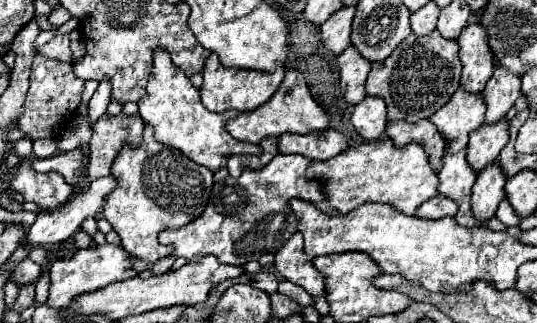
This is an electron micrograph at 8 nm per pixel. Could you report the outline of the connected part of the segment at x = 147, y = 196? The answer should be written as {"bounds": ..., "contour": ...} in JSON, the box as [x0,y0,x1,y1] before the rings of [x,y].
{"bounds":[103,124,213,262],"contour":[[[145,124],[143,136],[145,138],[139,148],[133,150],[123,146],[113,162],[111,174],[117,178],[117,188],[107,196],[103,216],[111,222],[129,254],[145,262],[157,262],[173,250],[171,246],[159,244],[159,234],[163,230],[175,230],[189,224],[207,208],[213,188],[213,172],[195,164],[179,150],[157,142],[149,124]]]}

